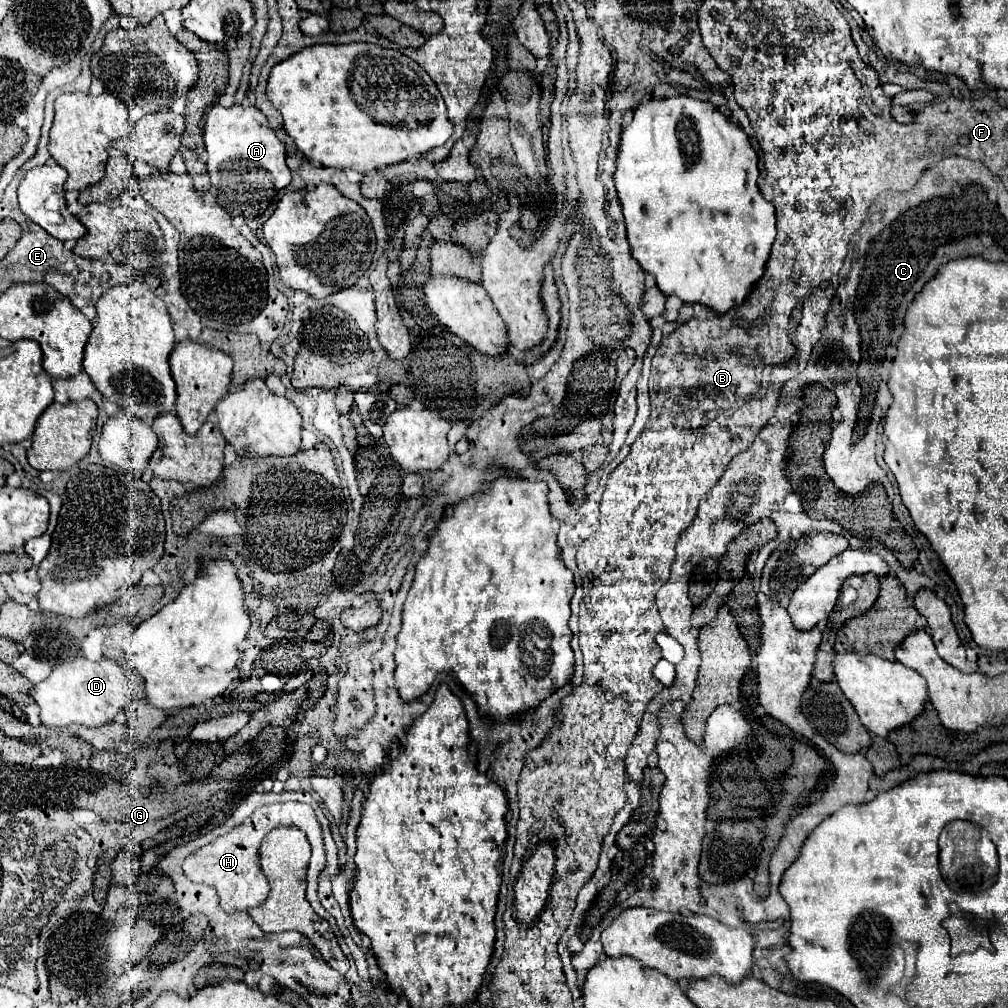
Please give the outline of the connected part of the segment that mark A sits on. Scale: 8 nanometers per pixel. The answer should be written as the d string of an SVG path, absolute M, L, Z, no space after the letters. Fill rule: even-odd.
M214 105L206 115L204 145L208 153L208 175L216 189L218 203L230 215L254 219L262 215L272 199L290 185L292 175L286 167L286 149L276 133L270 129L268 119L256 107L232 105L230 109Z

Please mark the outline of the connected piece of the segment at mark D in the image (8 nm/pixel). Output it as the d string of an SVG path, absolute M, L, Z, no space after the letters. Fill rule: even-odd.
M78 655L62 661L44 683L38 683L32 689L32 697L38 703L40 719L46 725L106 725L136 697L136 685L128 681L126 671L116 661L102 659L92 663L84 655Z

